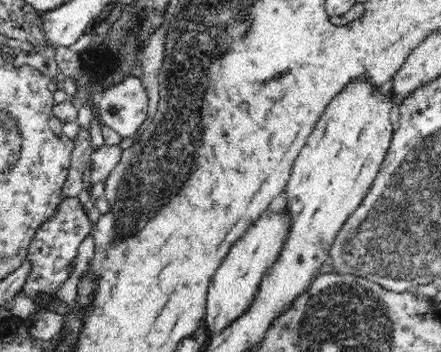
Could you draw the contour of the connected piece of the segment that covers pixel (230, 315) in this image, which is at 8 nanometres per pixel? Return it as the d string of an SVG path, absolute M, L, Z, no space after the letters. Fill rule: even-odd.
M284 209L276 212L268 210L261 214L258 222L254 223L245 236L229 250L222 266L218 267L218 272L211 280L207 294L203 326L210 336L225 330L250 308L262 278L273 266L278 250L282 250L282 242L286 240L288 228L290 228L290 219L288 213L284 213Z

